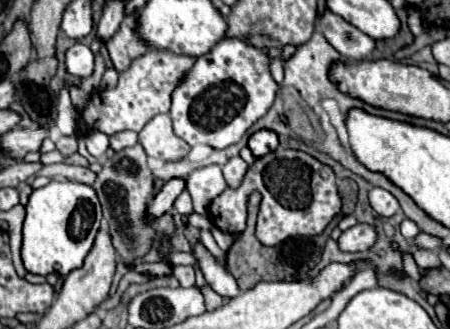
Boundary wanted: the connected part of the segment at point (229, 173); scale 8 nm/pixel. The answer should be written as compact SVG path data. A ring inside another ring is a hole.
M237 155L237 157L231 157L225 165L223 165L223 177L227 181L229 187L239 187L243 177L247 173L247 163Z

